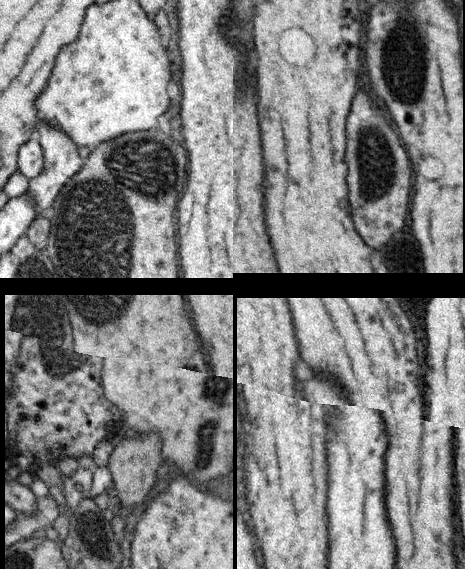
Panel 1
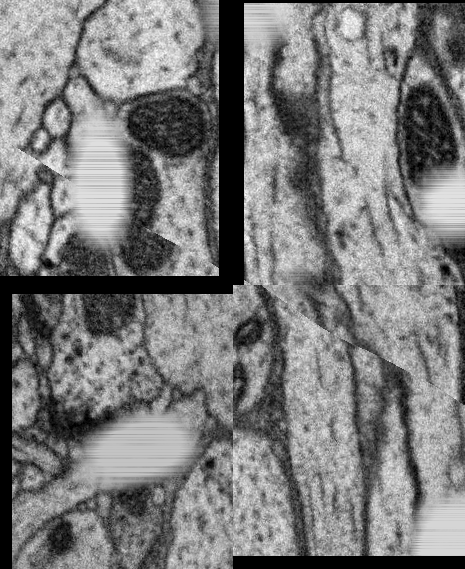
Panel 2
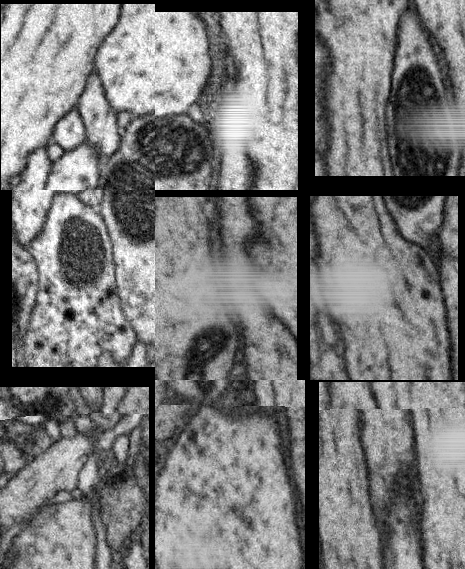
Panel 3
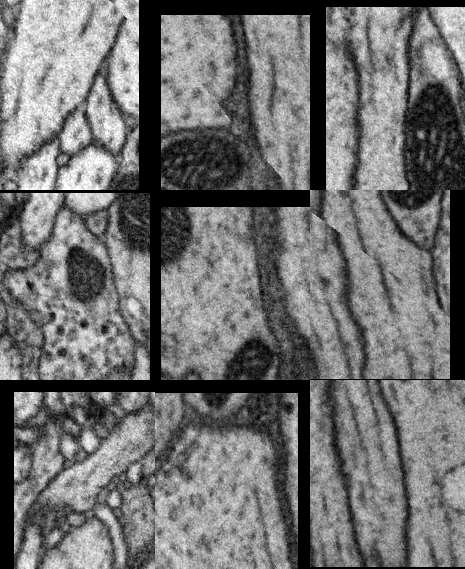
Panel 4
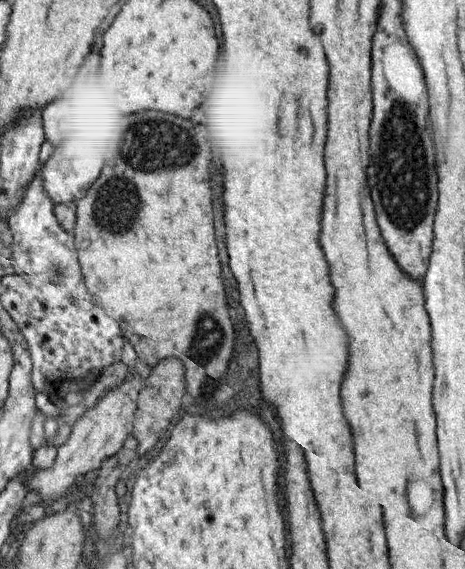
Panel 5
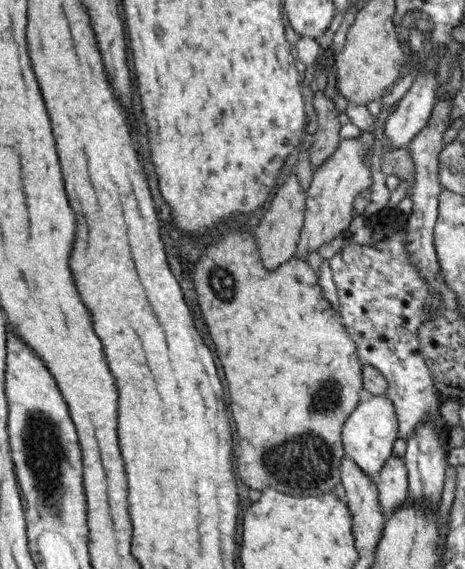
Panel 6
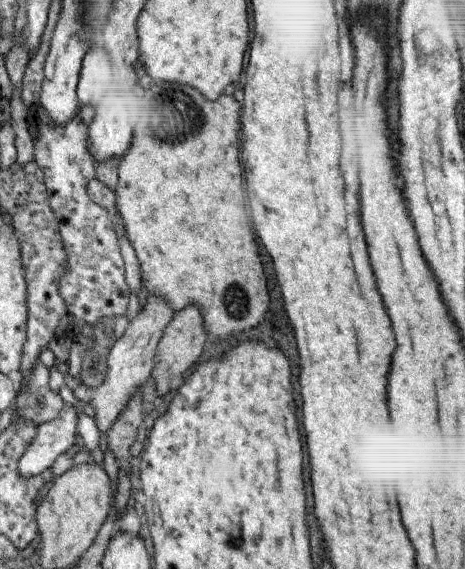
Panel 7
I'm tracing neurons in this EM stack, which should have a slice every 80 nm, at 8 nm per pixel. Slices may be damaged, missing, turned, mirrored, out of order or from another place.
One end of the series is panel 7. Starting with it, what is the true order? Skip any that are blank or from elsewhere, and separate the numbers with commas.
7, 6, 5, 4, 3, 2, 1

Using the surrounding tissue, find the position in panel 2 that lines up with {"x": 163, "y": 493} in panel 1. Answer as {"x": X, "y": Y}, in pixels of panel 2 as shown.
{"x": 206, "y": 464}

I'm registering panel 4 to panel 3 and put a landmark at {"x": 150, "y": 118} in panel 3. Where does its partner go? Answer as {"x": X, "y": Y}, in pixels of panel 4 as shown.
{"x": 176, "y": 144}

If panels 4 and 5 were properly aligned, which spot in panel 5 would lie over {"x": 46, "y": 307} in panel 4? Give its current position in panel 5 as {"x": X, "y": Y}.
{"x": 35, "y": 315}

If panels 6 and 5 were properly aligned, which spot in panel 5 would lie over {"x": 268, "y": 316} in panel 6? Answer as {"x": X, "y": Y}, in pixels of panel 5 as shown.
{"x": 165, "y": 288}

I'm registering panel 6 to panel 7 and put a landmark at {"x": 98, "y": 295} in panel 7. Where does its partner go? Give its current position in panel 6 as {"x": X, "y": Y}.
{"x": 363, "y": 281}

